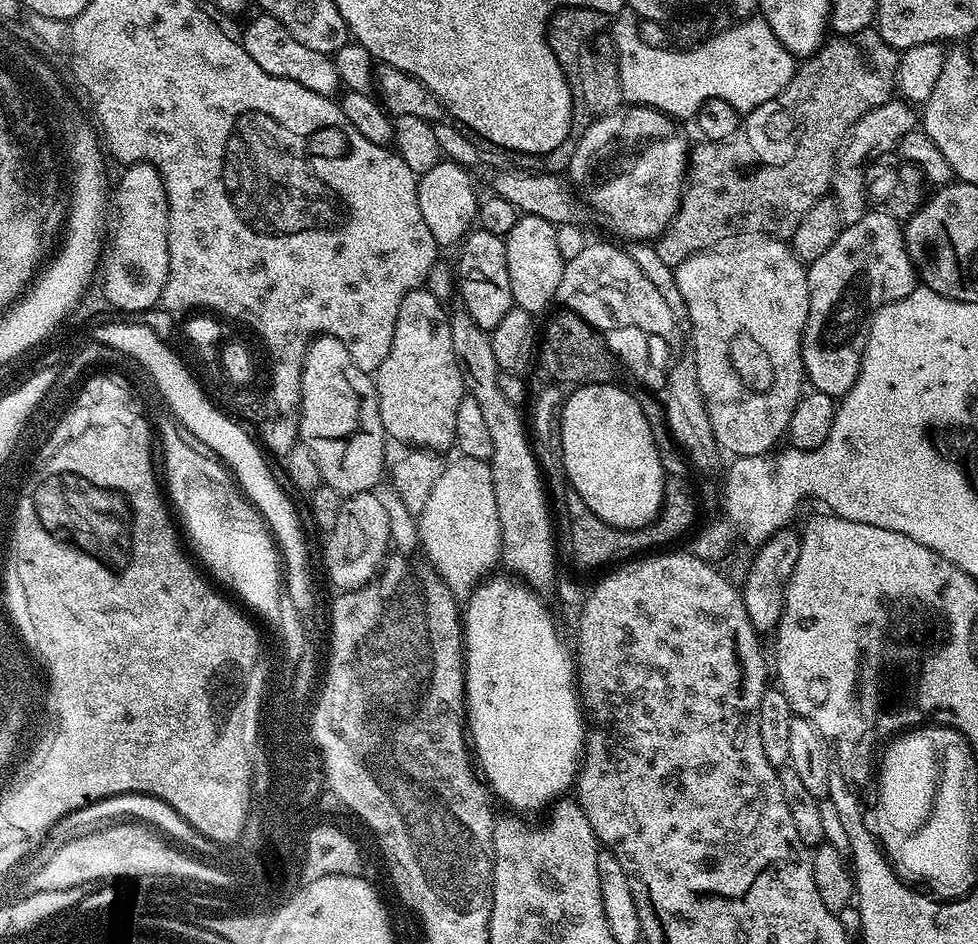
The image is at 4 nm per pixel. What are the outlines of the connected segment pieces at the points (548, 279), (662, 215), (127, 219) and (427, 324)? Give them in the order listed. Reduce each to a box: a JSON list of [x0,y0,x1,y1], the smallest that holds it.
[[504,215,565,314],[567,106,690,242],[102,164,170,312],[374,286,465,454]]

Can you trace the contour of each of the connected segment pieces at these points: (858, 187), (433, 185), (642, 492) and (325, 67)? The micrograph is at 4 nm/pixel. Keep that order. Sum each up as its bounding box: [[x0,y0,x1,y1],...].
[[831,98,918,226],[416,158,478,245],[558,383,666,528],[242,15,342,97]]

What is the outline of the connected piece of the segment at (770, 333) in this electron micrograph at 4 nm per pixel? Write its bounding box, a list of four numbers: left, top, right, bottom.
[674,238,808,457]

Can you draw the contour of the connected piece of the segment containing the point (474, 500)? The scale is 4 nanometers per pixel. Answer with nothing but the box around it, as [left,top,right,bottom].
[418,455,500,598]

